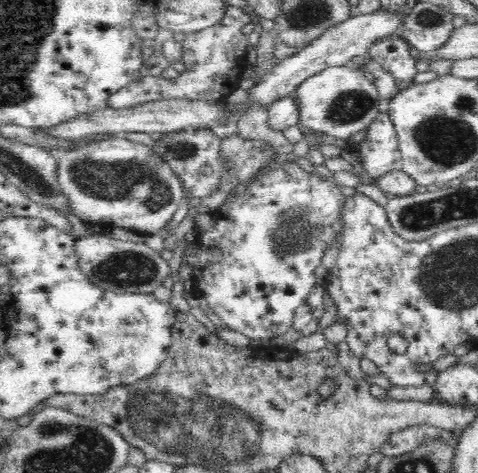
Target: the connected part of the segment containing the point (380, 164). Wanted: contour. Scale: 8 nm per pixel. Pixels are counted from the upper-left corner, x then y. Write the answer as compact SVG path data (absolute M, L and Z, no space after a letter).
M380 113L368 128L366 138L358 149L364 161L364 170L371 178L379 179L403 167L401 154L397 150L396 131L386 113Z

